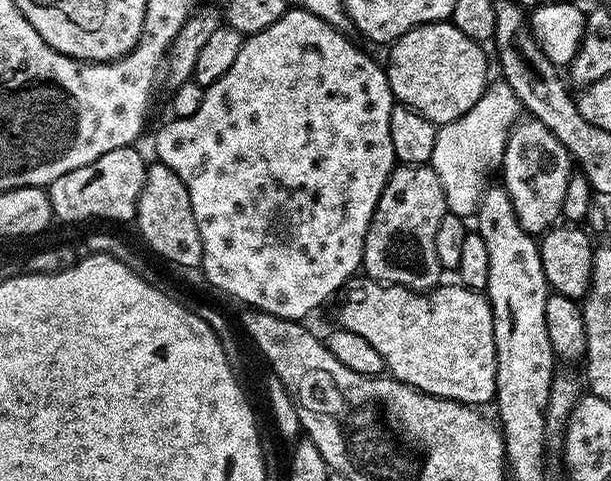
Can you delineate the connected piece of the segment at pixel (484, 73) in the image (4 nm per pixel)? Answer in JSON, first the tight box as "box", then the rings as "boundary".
{"box":[386,20,490,127],"boundary":[[[451,20],[432,21],[406,31],[387,50],[386,72],[393,98],[409,109],[416,109],[437,127],[457,121],[482,99],[490,84],[490,57],[484,54],[484,49],[481,42],[462,35]]]}

